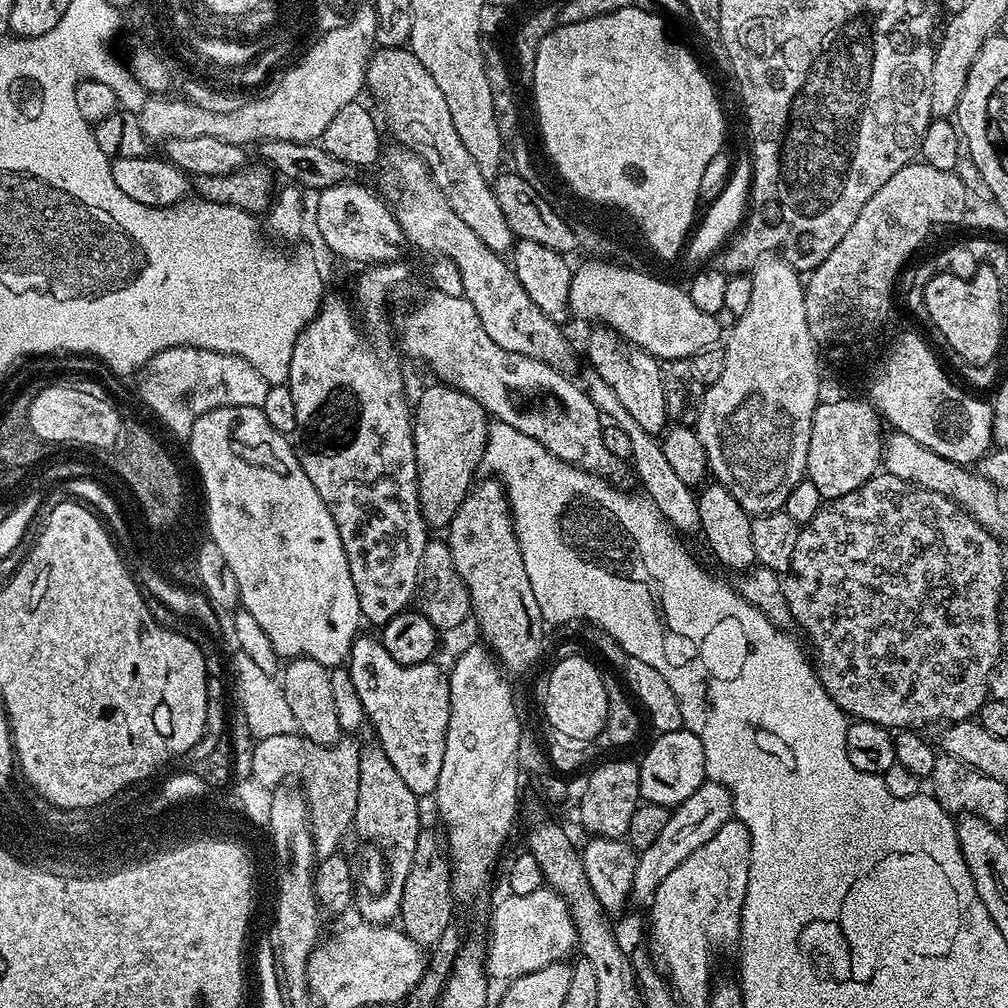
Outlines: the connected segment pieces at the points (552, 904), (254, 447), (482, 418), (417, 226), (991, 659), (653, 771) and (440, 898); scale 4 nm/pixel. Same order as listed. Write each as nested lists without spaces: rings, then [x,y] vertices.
[[[545,886],[534,890],[534,894],[505,895],[505,900],[492,912],[492,921],[488,924],[488,953],[483,953],[485,969],[493,981],[507,982],[517,980],[522,974],[530,974],[540,966],[559,964],[567,961],[571,952],[578,948],[576,927],[568,909],[568,903],[558,893]]]
[[[222,406],[220,409],[202,414],[194,422],[192,432],[186,437],[186,443],[188,443],[188,452],[192,455],[197,470],[200,471],[200,480],[204,483],[202,496],[206,501],[207,535],[222,549],[226,566],[230,566],[230,574],[234,574],[234,579],[238,581],[239,607],[254,614],[255,621],[262,626],[280,658],[309,656],[326,669],[341,667],[352,652],[352,641],[361,631],[362,617],[358,606],[358,590],[354,590],[354,578],[350,578],[350,562],[346,562],[346,550],[342,550],[342,538],[338,538],[338,526],[334,526],[334,518],[330,518],[330,510],[326,510],[326,502],[318,498],[318,490],[314,490],[314,482],[306,478],[306,470],[302,470],[289,437],[285,433],[274,430],[274,426],[266,422],[263,407]]]
[[[432,382],[414,400],[412,441],[418,466],[420,509],[422,514],[428,512],[428,517],[424,519],[426,523],[432,520],[432,508],[444,508],[444,512],[452,518],[458,514],[458,506],[462,506],[469,490],[474,487],[476,470],[481,469],[489,423],[488,413],[477,400],[443,382]]]
[[[392,146],[392,149],[385,151],[382,156],[382,165],[384,164],[384,178],[395,188],[397,192],[394,211],[396,221],[402,226],[404,239],[409,245],[421,248],[424,252],[433,252],[433,257],[443,258],[454,262],[458,268],[458,274],[462,276],[462,290],[464,296],[474,306],[478,319],[482,321],[482,327],[486,329],[486,334],[502,346],[502,350],[514,350],[514,354],[526,354],[530,358],[538,358],[538,362],[546,362],[550,366],[561,370],[572,370],[576,364],[576,352],[572,349],[570,341],[564,337],[564,328],[555,324],[534,302],[530,302],[530,294],[522,290],[522,282],[518,282],[515,272],[512,271],[511,263],[503,255],[497,255],[496,252],[486,246],[482,239],[476,234],[461,218],[455,214],[454,209],[446,200],[446,195],[434,182],[430,170],[414,153],[401,146]]]
[[[877,474],[870,477],[862,486],[858,486],[858,490],[850,490],[850,494],[842,494],[842,498],[834,498],[833,500],[821,503],[818,514],[814,514],[814,518],[810,518],[810,522],[803,525],[800,529],[798,542],[794,546],[792,566],[783,577],[782,587],[795,627],[797,629],[800,627],[801,630],[808,635],[809,642],[812,643],[812,652],[816,655],[816,660],[814,659],[816,676],[822,682],[824,693],[826,693],[827,696],[849,717],[855,718],[856,720],[874,722],[878,726],[882,726],[889,730],[920,730],[923,729],[923,724],[936,724],[935,726],[940,726],[945,722],[973,719],[973,717],[979,713],[985,700],[989,699],[988,683],[990,682],[990,674],[996,669],[996,665],[1001,663],[1002,656],[1000,656],[1000,647],[1005,647],[1006,644],[1000,633],[1000,606],[1002,603],[1002,597],[1000,597],[1000,583],[1004,580],[1004,552],[1000,549],[1000,544],[1001,541],[997,539],[997,537],[987,532],[965,508],[960,508],[950,498],[946,498],[934,490],[919,488],[917,484],[911,484],[897,476]]]
[[[685,727],[673,732],[661,732],[655,738],[657,740],[645,750],[644,757],[639,757],[638,760],[640,767],[640,799],[671,810],[676,805],[686,802],[686,798],[690,798],[690,794],[694,794],[694,790],[698,790],[698,786],[705,784],[706,754],[702,750],[702,742]]]
[[[428,830],[418,834],[418,846],[414,850],[414,866],[410,866],[410,874],[406,878],[406,886],[402,890],[399,923],[402,931],[421,946],[431,946],[445,933],[448,924],[453,923],[452,904],[452,866],[448,863],[442,840]]]

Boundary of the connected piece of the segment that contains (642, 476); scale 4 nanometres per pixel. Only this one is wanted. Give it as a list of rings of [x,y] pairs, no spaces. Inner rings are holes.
[[[593,375],[591,379],[589,384],[586,384],[586,391],[591,401],[605,417],[612,419],[612,422],[630,437],[632,456],[630,464],[631,467],[634,466],[645,495],[659,510],[665,523],[668,523],[677,533],[684,536],[687,536],[686,534],[697,535],[700,532],[701,519],[698,513],[697,495],[693,487],[679,478],[663,456],[659,439],[646,433],[646,430],[642,429],[642,426],[627,413],[626,406],[619,401],[614,390],[611,390],[610,386],[607,386],[598,375]]]

